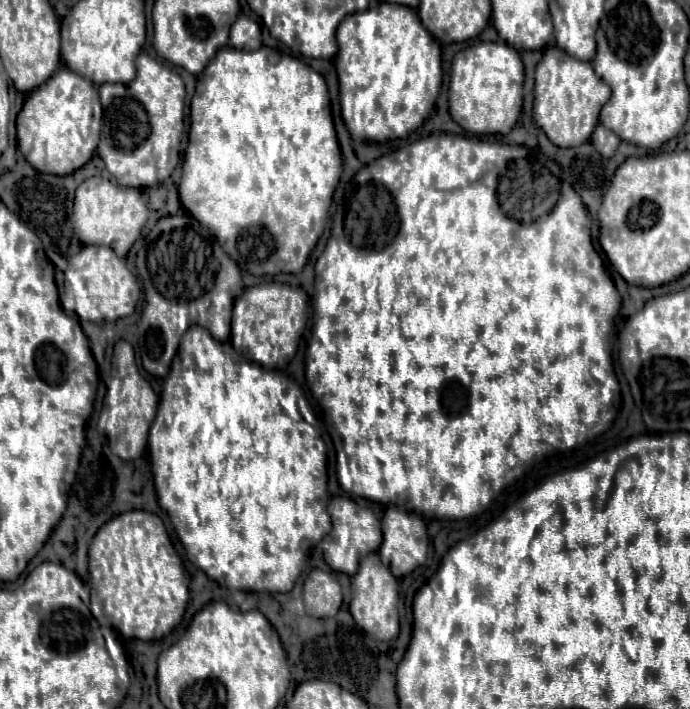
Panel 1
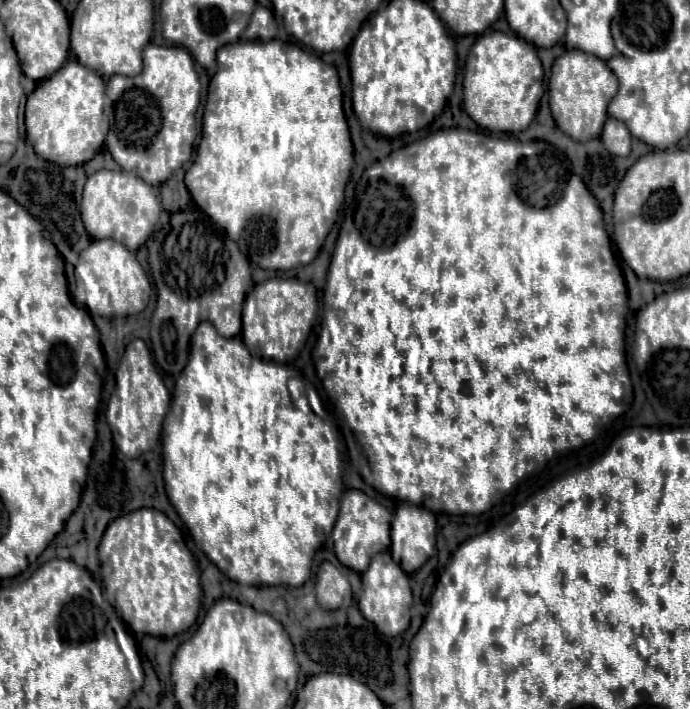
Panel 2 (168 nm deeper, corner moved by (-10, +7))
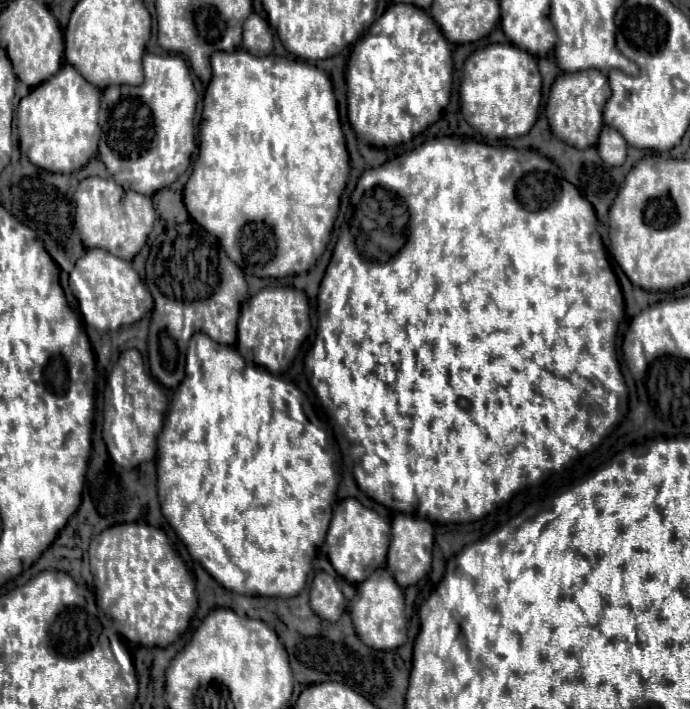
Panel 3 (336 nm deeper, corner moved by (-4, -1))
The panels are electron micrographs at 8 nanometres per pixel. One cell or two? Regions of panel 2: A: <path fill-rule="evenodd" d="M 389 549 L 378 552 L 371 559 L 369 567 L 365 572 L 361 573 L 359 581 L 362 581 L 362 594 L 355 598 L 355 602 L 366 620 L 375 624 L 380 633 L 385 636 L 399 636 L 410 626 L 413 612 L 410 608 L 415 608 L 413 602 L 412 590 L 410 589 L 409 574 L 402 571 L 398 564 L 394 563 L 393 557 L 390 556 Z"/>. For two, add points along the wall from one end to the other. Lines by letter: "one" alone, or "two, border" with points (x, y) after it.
A: one

